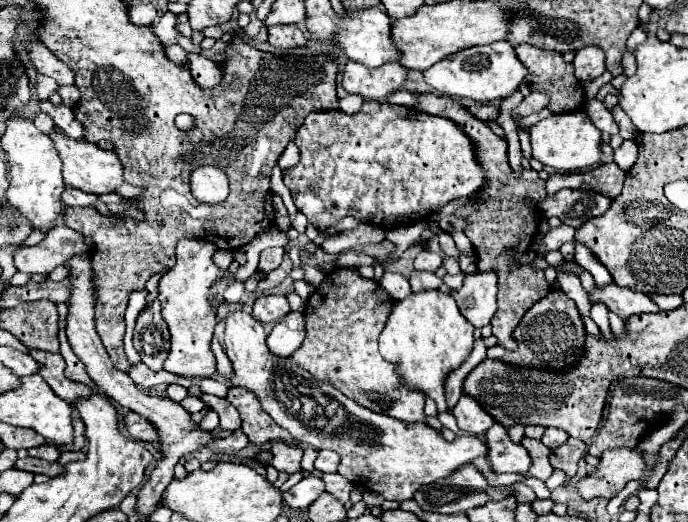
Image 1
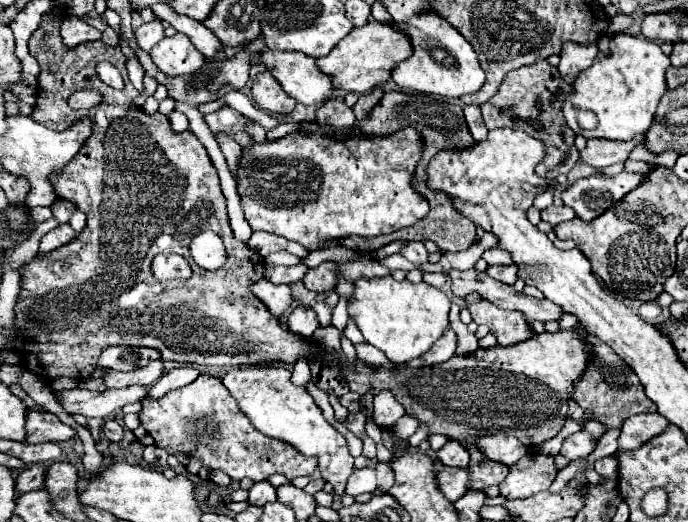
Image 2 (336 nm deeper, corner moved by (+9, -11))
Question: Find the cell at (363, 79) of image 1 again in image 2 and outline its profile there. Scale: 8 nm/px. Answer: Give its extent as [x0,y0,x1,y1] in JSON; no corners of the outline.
[263,50,337,104]

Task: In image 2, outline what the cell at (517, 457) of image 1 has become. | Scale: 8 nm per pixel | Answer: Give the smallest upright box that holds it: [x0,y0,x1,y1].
[437,468,469,502]

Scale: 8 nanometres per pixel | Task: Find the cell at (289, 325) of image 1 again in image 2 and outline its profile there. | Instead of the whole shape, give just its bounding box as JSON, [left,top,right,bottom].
[287,306,319,338]

